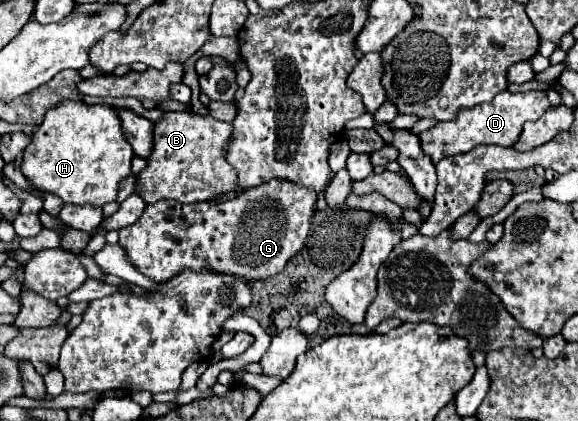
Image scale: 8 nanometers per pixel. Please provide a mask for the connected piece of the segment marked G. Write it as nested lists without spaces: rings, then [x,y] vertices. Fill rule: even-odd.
[[[272,179],[256,189],[246,189],[244,193],[238,193],[234,199],[230,201],[222,201],[222,203],[200,203],[200,205],[180,205],[178,201],[158,201],[156,205],[148,205],[142,213],[142,217],[132,225],[132,227],[124,227],[118,231],[120,239],[118,239],[118,245],[126,251],[126,257],[128,261],[142,273],[146,275],[148,279],[152,279],[154,283],[166,283],[170,281],[172,277],[176,277],[178,273],[182,273],[184,269],[192,269],[192,271],[202,271],[202,269],[208,269],[208,271],[214,271],[214,273],[222,273],[222,275],[230,275],[230,277],[236,277],[236,279],[244,279],[244,281],[264,281],[268,277],[274,277],[276,273],[280,273],[284,269],[284,265],[288,263],[288,259],[292,259],[304,245],[306,237],[308,237],[308,231],[310,231],[310,219],[316,211],[316,191],[312,189],[306,189],[306,187],[300,187],[296,185],[294,181],[284,181],[284,179]]]

